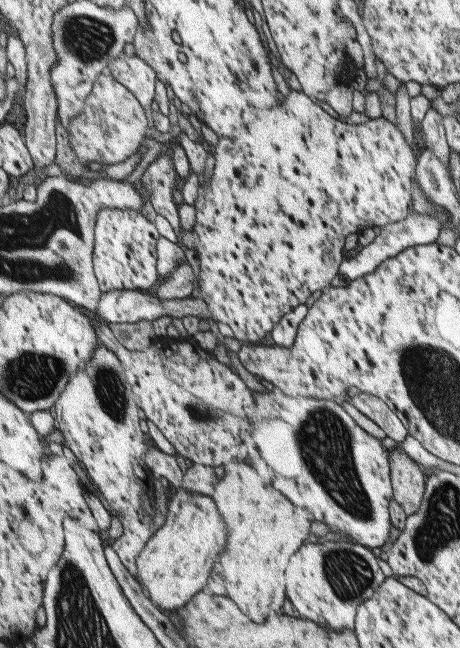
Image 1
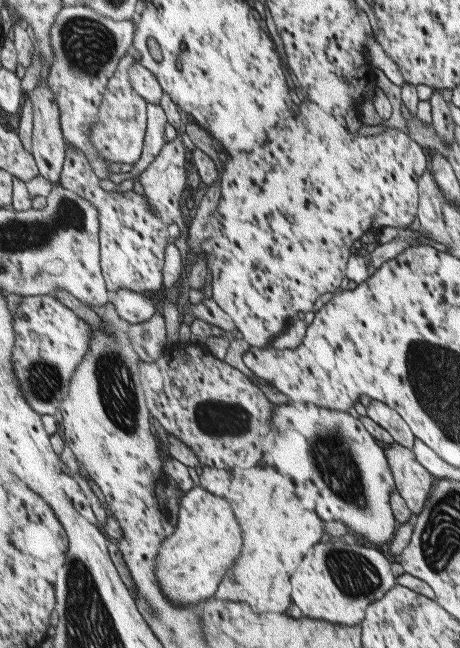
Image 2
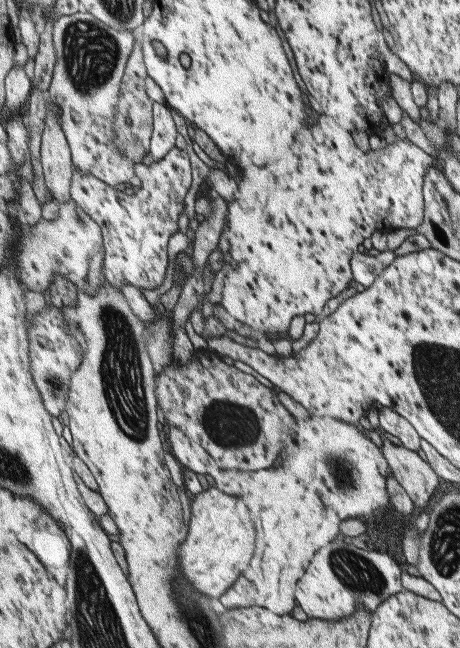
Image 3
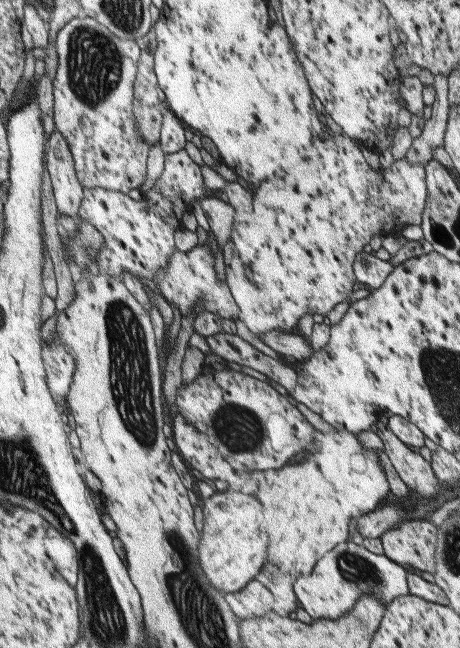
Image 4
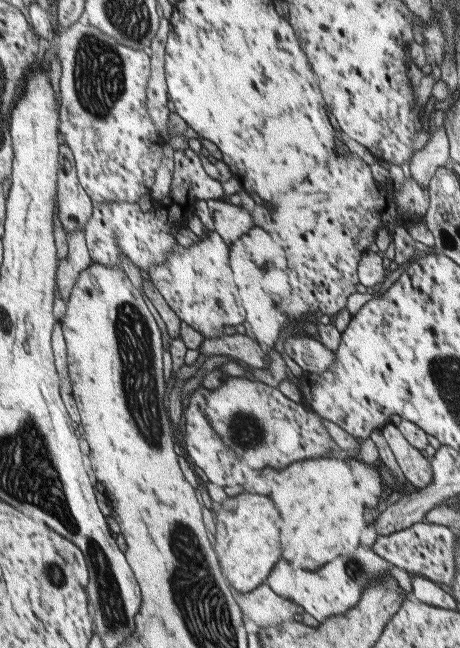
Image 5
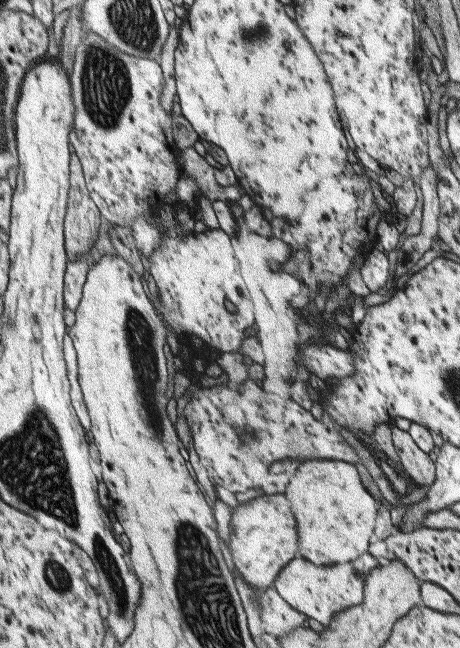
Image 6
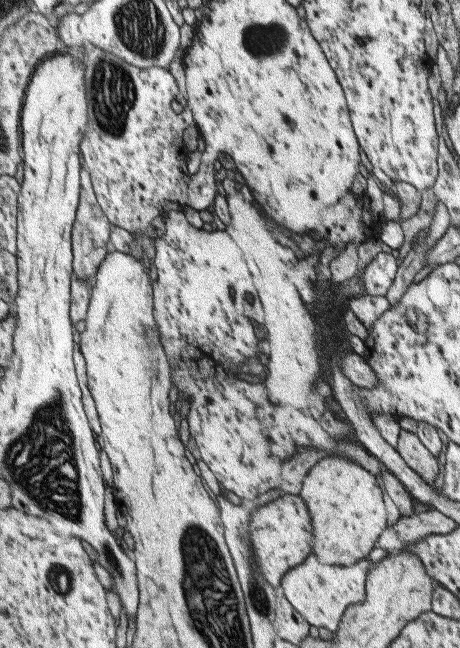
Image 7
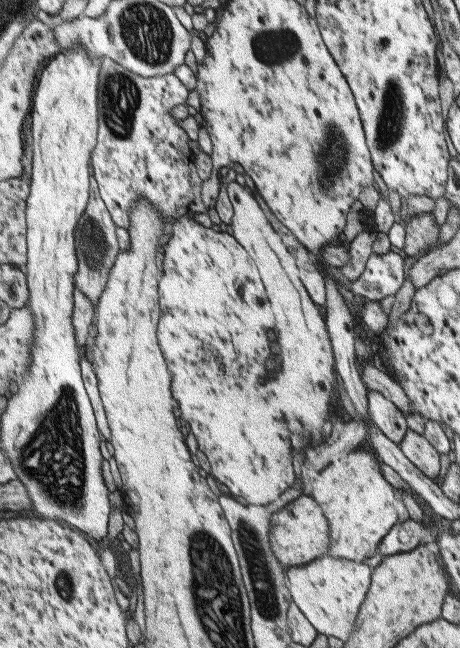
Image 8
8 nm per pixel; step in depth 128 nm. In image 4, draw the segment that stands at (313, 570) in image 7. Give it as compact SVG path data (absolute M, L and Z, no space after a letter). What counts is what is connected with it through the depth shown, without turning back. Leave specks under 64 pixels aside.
M339 544L319 560L315 572L309 576L299 576L295 580L295 594L299 596L299 606L315 619L339 618L345 614L361 595L376 596L383 604L397 596L408 594L406 572L399 564L391 562L383 554L374 554L355 544Z

